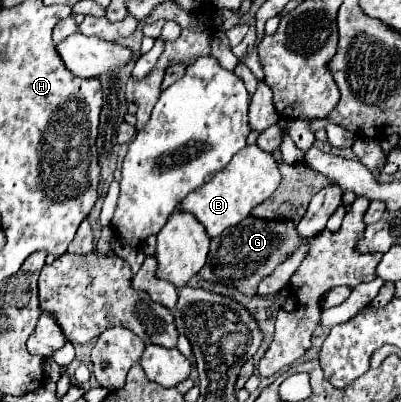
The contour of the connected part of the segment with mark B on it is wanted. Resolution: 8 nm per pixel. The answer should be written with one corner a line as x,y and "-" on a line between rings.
250,144
242,148
230,160
230,164
224,170
220,170
208,184
202,184
200,188
196,188
196,192
190,192
184,198
184,204
180,210
192,212
204,224
208,236
216,238
226,228
240,224
240,220
244,220
254,206
268,200
276,192
280,182
282,182
282,176
280,176
276,158
270,152
264,152
262,148
258,148
256,144

